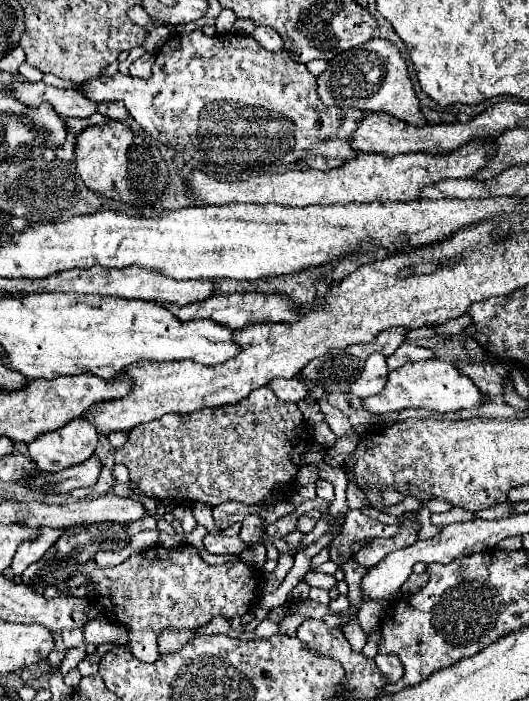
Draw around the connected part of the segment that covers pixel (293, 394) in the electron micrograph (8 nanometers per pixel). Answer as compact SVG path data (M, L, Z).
M274 378L274 380L270 380L268 386L280 400L287 403L300 402L308 394L308 388L300 378Z

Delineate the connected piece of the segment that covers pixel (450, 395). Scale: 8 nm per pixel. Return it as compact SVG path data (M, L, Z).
M424 360L424 362L410 362L398 370L388 374L388 382L384 390L376 396L364 400L364 408L372 414L386 414L398 412L404 408L428 408L436 412L452 412L462 408L476 408L484 400L484 394L474 386L474 382L460 374L450 362L444 360Z

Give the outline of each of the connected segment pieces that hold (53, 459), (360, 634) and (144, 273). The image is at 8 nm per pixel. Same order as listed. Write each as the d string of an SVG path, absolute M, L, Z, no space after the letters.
M82 418L68 422L64 428L46 432L28 444L30 458L40 472L60 472L86 462L98 444L94 426Z
M354 620L354 624L346 624L346 628L342 628L342 632L344 632L346 640L350 642L352 650L360 652L360 650L364 648L364 644L366 644L366 634L364 634L364 630L360 628L358 620Z
M92 266L84 270L64 270L46 280L34 280L34 290L28 292L78 292L78 294L100 294L100 296L118 296L118 298L142 298L150 302L174 302L190 304L204 300L214 290L212 280L174 280L162 272L150 272L144 268L102 268Z

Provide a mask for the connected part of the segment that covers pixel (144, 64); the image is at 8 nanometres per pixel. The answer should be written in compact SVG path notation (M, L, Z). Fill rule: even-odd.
M152 54L140 56L138 60L134 60L130 64L130 76L134 76L134 78L150 78L152 64L154 64L154 56Z

